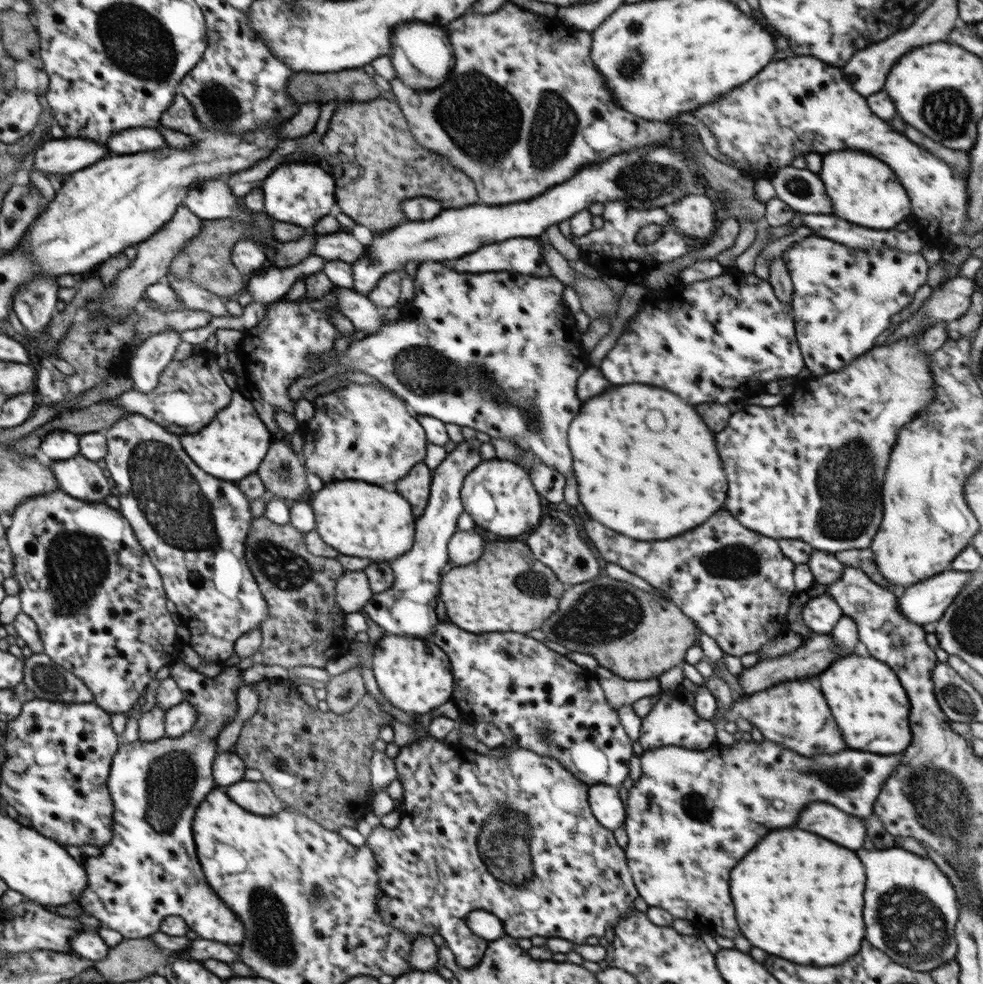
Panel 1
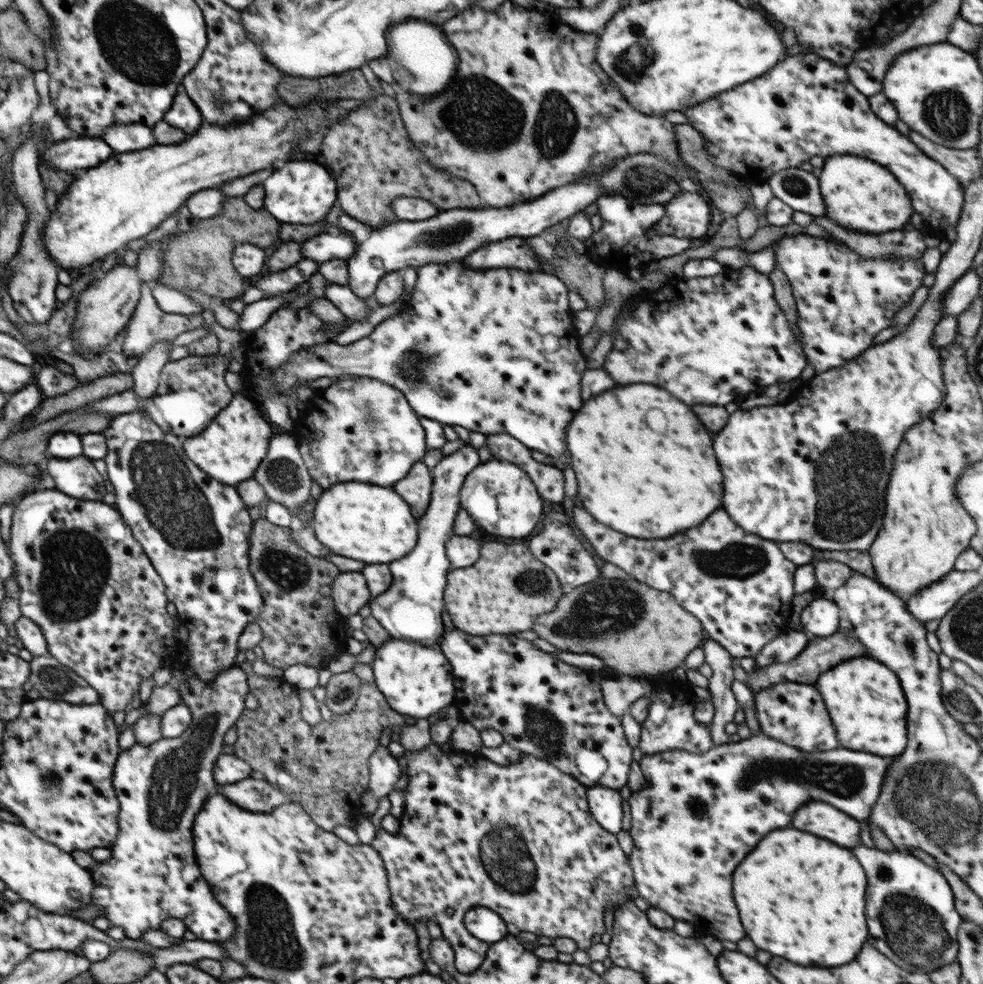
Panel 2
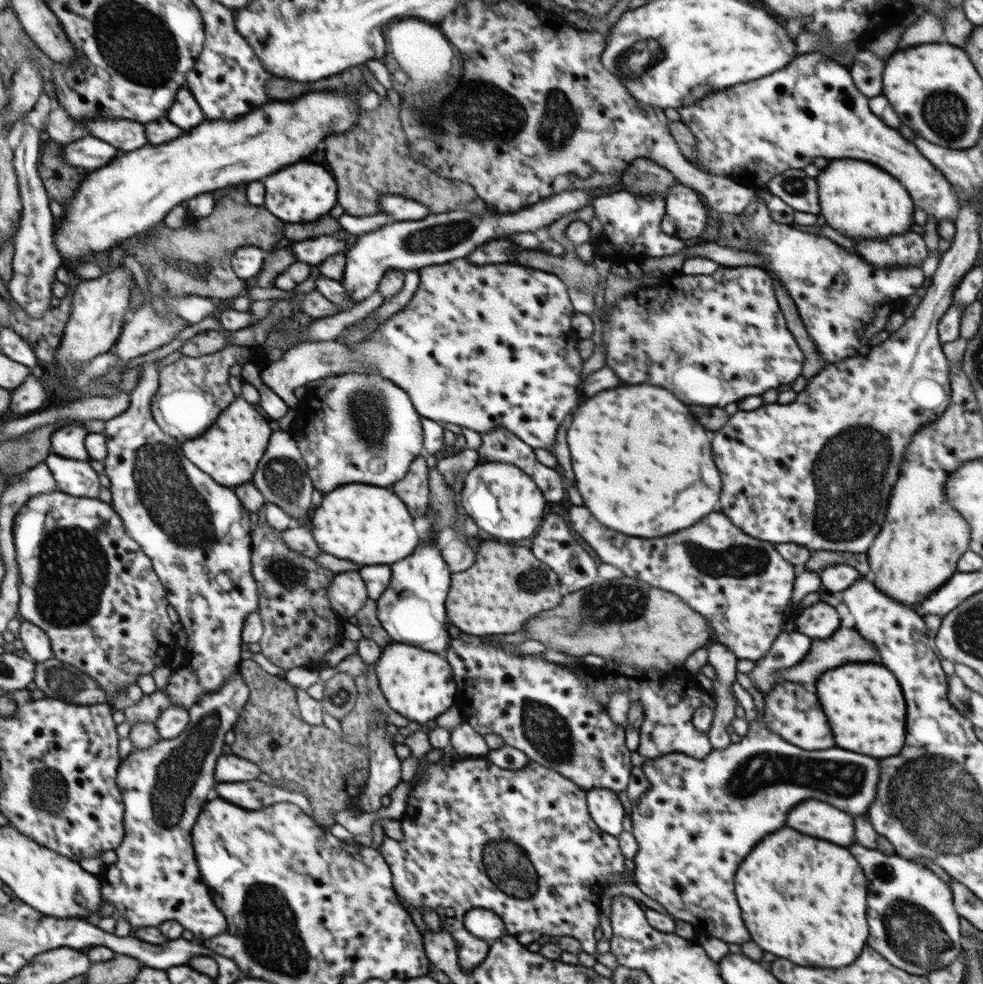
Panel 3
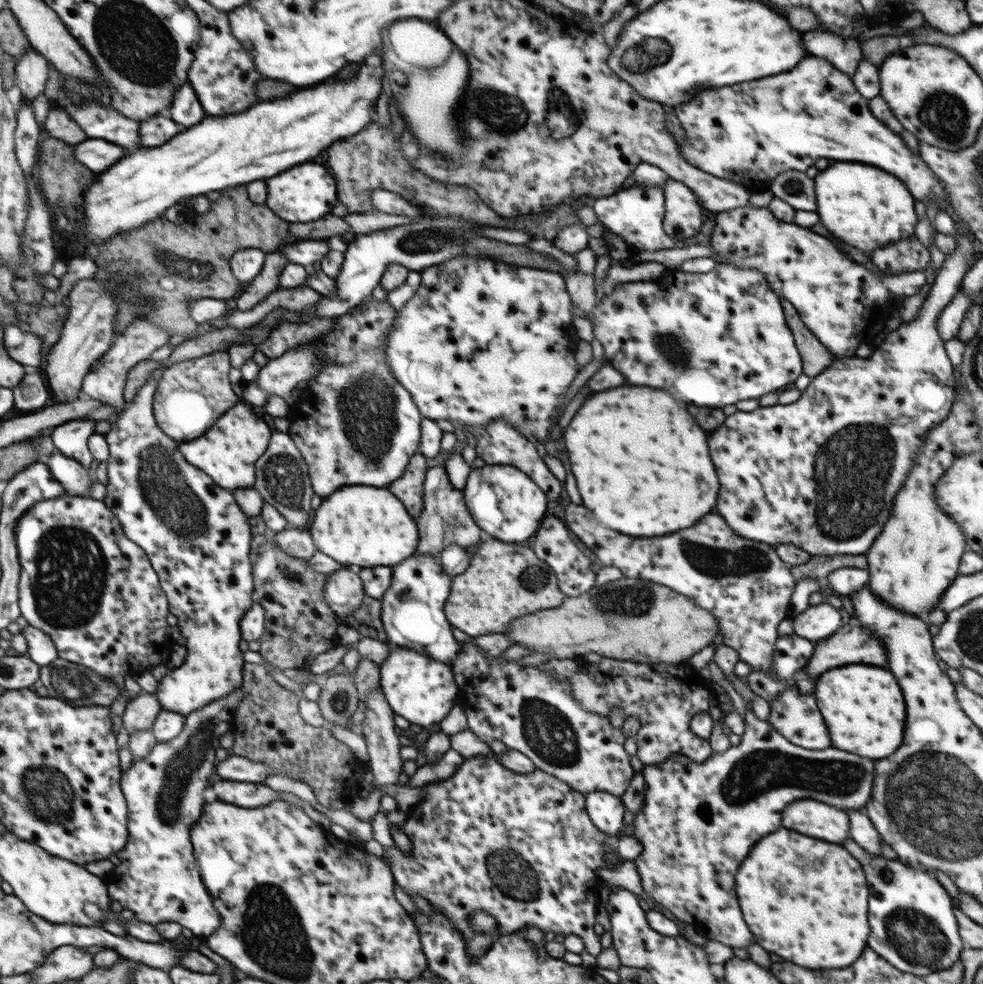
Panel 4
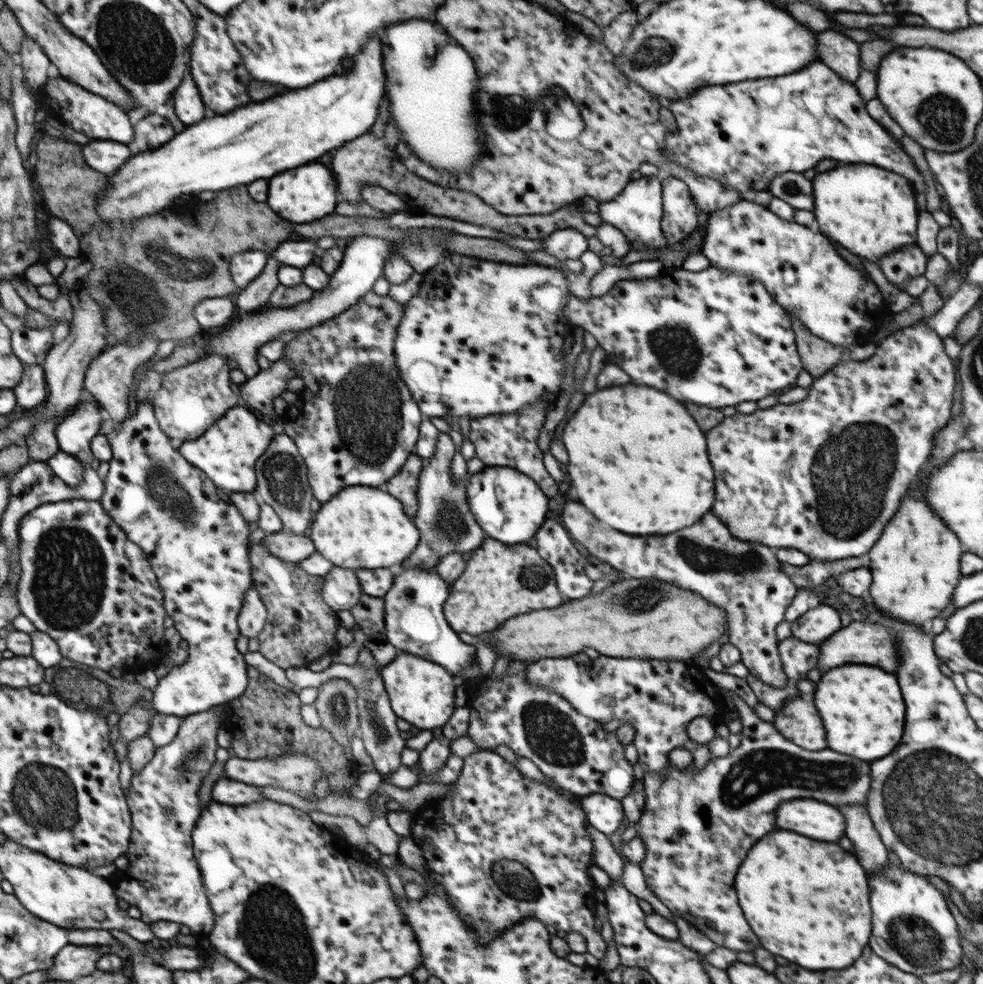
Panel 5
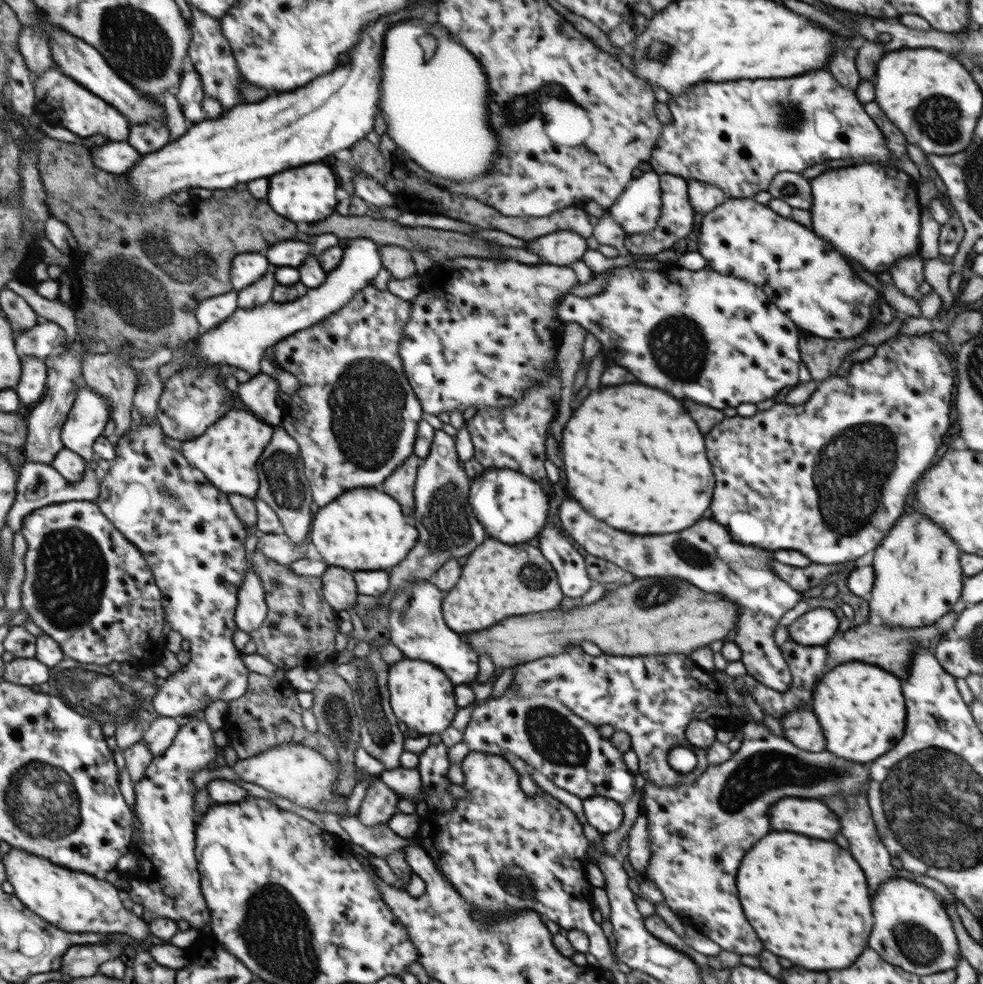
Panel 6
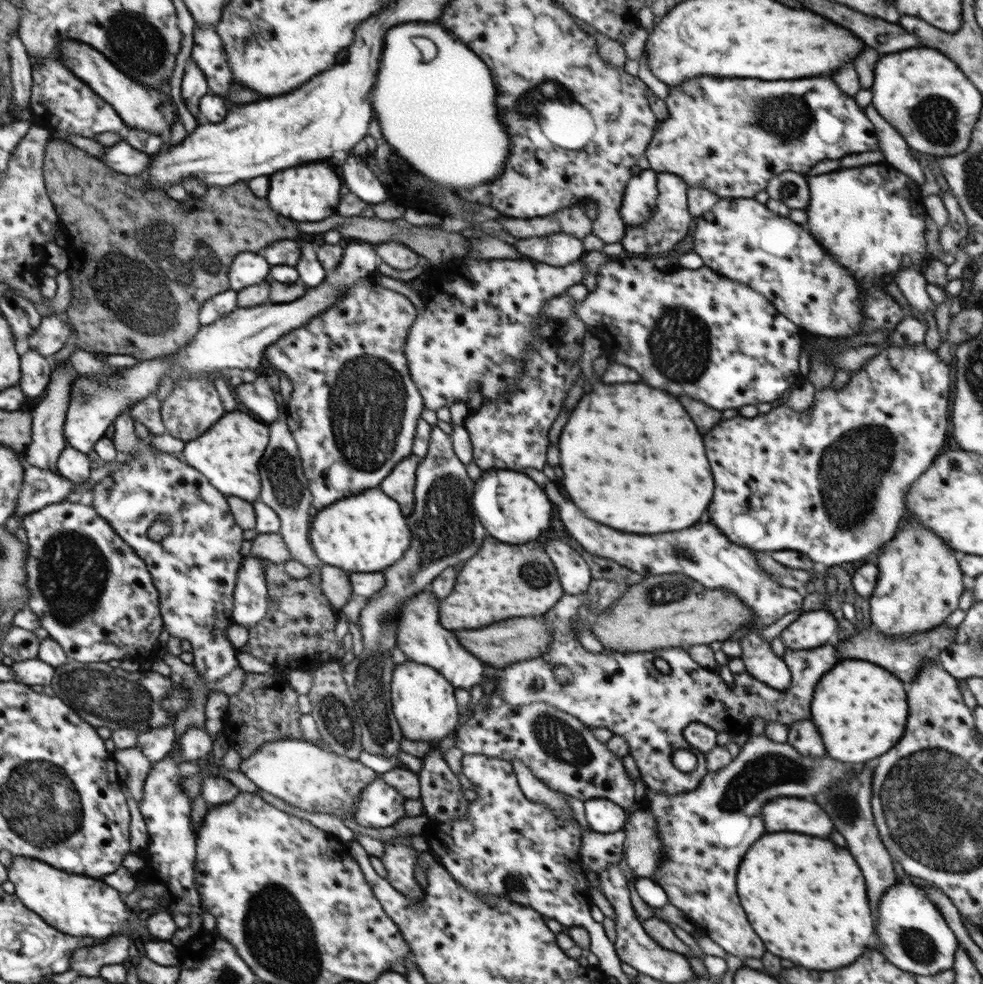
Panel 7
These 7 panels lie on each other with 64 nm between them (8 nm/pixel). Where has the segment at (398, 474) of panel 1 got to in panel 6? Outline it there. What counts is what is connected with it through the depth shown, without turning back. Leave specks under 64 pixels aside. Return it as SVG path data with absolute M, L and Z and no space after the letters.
M373 285L364 287L358 291L353 299L350 299L339 311L324 317L319 323L313 324L310 328L291 333L289 337L280 340L274 345L274 357L272 362L279 368L296 376L299 388L291 395L290 404L283 408L283 421L281 425L290 436L298 443L301 459L304 463L305 475L311 487L313 502L319 507L326 506L329 502L336 500L338 495L344 494L352 488L379 488L384 480L388 478L412 453L417 437L417 426L423 419L423 408L418 400L417 394L413 391L408 377L404 372L401 356L398 352L400 341L404 334L404 327L408 322L411 313L411 302L403 300L390 293L388 290L378 290Z

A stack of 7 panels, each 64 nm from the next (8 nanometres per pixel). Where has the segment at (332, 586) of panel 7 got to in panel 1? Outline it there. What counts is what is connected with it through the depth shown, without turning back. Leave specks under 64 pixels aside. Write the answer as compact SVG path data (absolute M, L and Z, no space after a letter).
M346 571L335 584L335 601L344 613L361 611L372 595L364 571Z

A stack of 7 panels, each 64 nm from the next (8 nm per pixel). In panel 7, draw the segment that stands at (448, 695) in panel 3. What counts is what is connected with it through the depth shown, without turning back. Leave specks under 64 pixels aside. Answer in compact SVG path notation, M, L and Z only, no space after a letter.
M407 660L404 664L395 665L391 678L391 706L403 736L408 740L438 744L442 738L452 734L458 725L461 709L454 691L454 686L444 676L426 664Z

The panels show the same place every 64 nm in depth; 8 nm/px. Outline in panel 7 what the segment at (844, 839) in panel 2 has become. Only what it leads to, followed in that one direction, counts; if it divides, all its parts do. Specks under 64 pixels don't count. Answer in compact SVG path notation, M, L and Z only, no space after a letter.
M780 798L760 812L766 832L800 832L828 838L834 830L830 816L814 802L800 798Z

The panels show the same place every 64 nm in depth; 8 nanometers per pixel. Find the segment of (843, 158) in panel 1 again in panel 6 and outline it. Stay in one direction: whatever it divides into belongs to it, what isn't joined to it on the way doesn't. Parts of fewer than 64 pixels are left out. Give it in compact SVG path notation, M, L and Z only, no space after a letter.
M862 164L826 170L809 181L812 231L875 276L885 275L899 258L920 253L923 208L918 202L919 182L898 170L888 165Z

